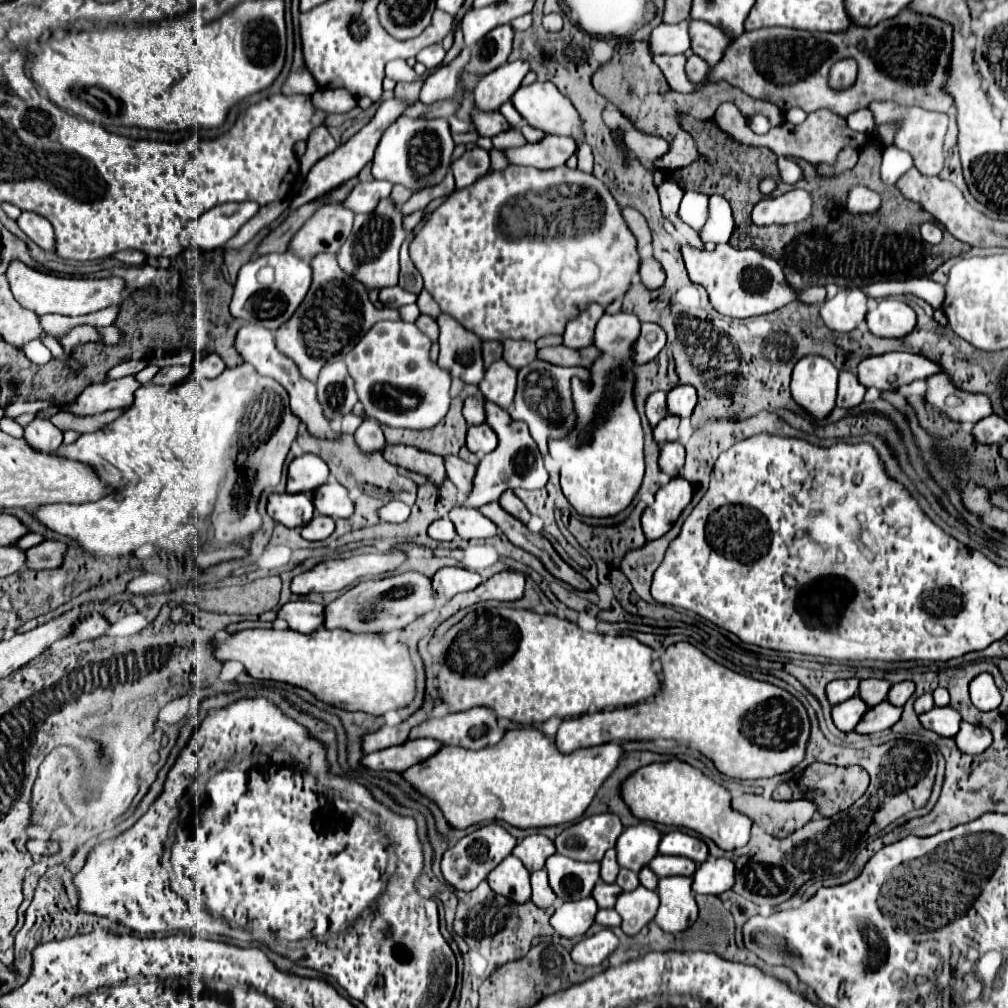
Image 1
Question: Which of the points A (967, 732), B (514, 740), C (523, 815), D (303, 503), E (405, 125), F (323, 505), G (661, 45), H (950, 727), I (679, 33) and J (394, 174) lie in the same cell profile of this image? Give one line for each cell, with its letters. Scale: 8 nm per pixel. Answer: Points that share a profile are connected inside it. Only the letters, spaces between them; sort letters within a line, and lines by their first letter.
A
B C
D
E J
F
G I
H

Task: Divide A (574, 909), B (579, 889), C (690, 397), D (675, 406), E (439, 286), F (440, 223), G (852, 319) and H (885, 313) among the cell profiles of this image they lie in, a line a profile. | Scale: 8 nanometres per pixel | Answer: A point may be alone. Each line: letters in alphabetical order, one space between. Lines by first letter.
A
B
C D
E F
G
H

